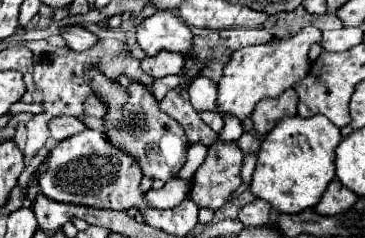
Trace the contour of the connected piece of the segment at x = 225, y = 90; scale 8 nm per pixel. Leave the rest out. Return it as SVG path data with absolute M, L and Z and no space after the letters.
M306 27L306 29L300 29L296 35L292 37L286 37L286 39L272 39L272 43L264 43L264 45L252 45L252 47L246 47L246 49L240 49L234 53L234 61L230 59L224 67L224 75L218 83L218 109L220 113L232 113L236 115L238 119L244 119L248 117L256 103L260 99L266 99L266 97L280 97L286 89L294 87L300 79L304 79L304 75L310 71L310 63L308 63L308 51L310 47L318 43L322 45L322 31L320 29L314 29L314 27Z

